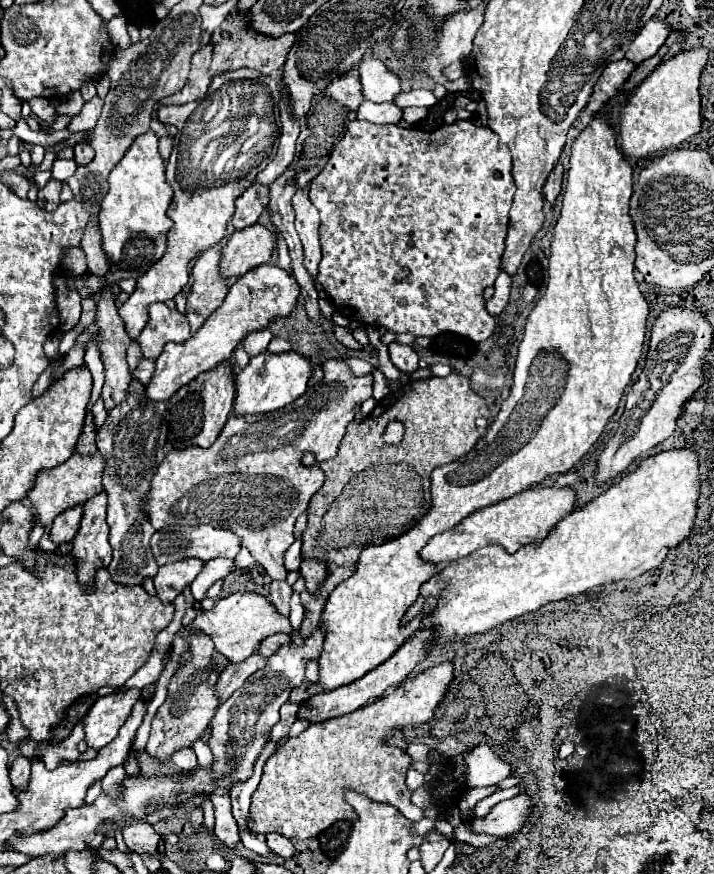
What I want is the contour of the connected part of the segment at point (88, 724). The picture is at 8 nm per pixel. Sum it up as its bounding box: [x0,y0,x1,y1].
[84,688,140,750]

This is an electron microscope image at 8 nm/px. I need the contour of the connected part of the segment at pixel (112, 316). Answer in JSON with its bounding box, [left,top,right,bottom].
[98,286,130,410]

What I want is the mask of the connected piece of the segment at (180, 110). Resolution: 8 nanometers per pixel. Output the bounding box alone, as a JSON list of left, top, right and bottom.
[158,104,192,128]

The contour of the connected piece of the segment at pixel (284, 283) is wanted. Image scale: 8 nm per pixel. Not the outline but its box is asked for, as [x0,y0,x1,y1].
[146,264,300,402]

